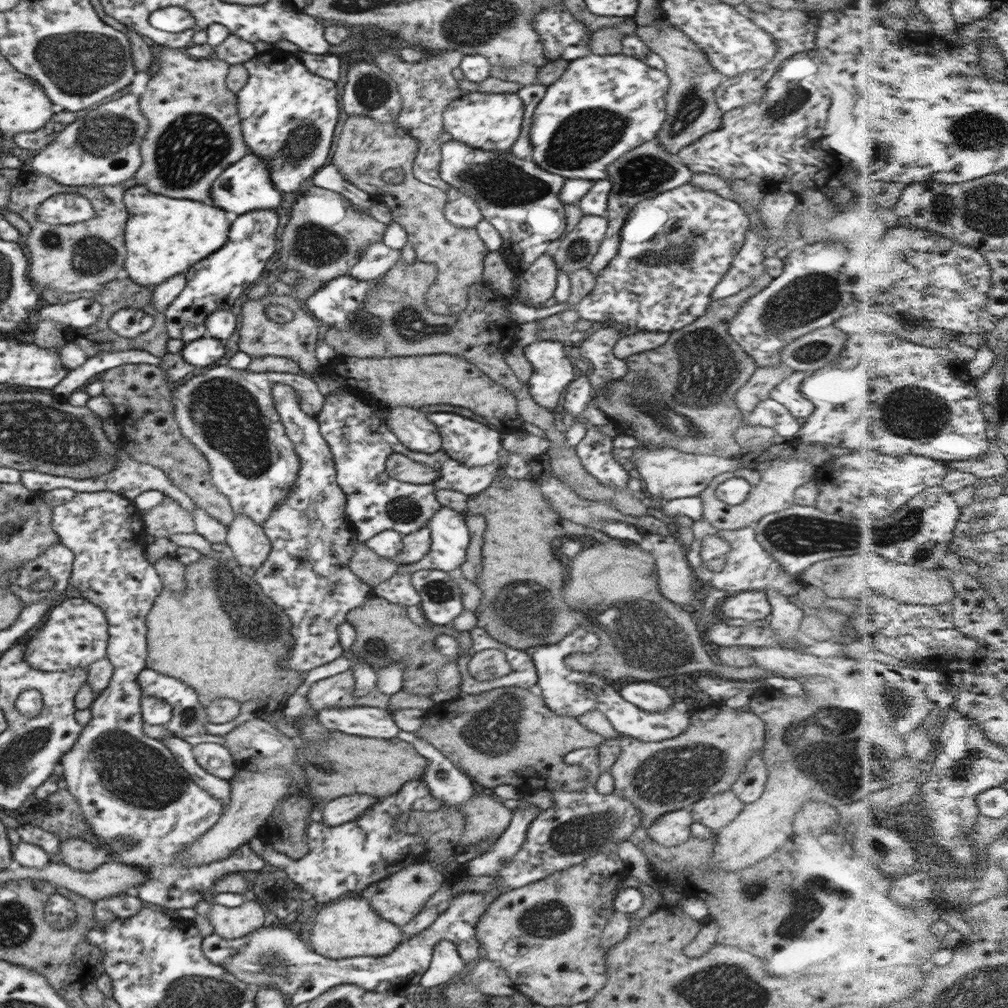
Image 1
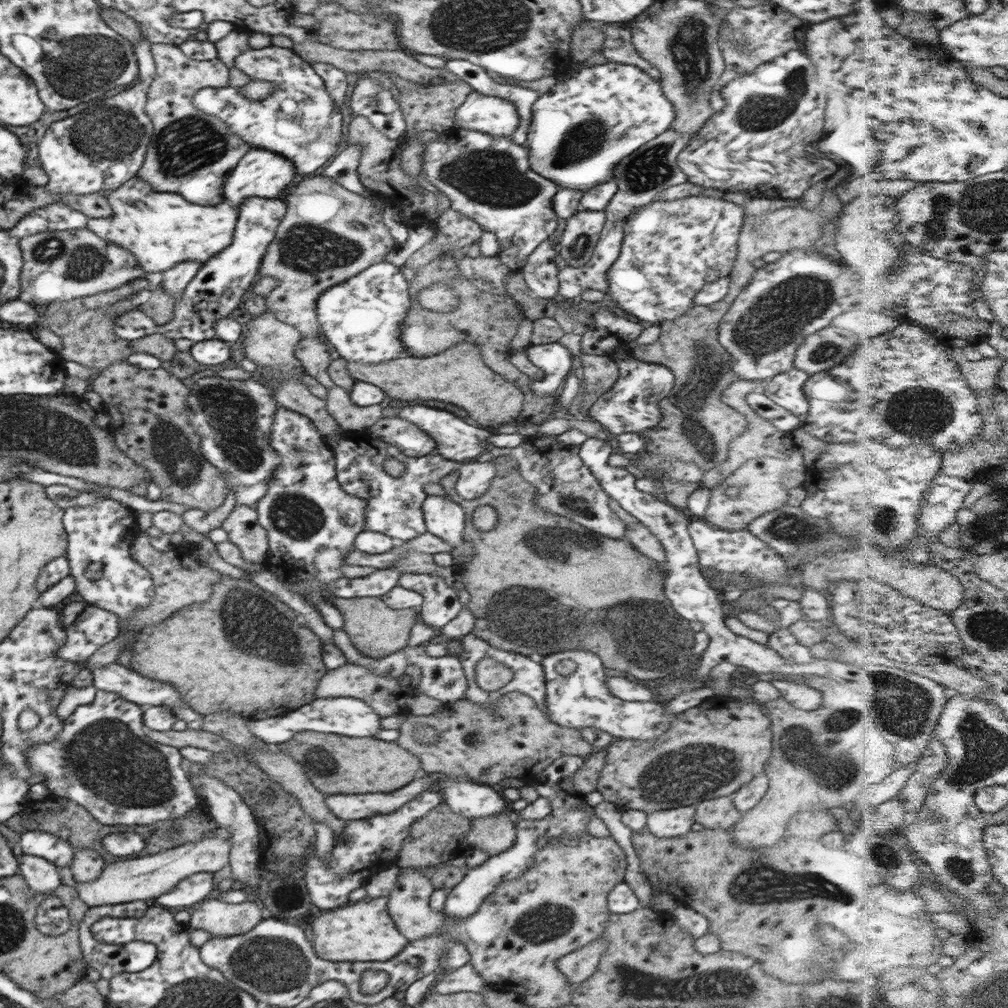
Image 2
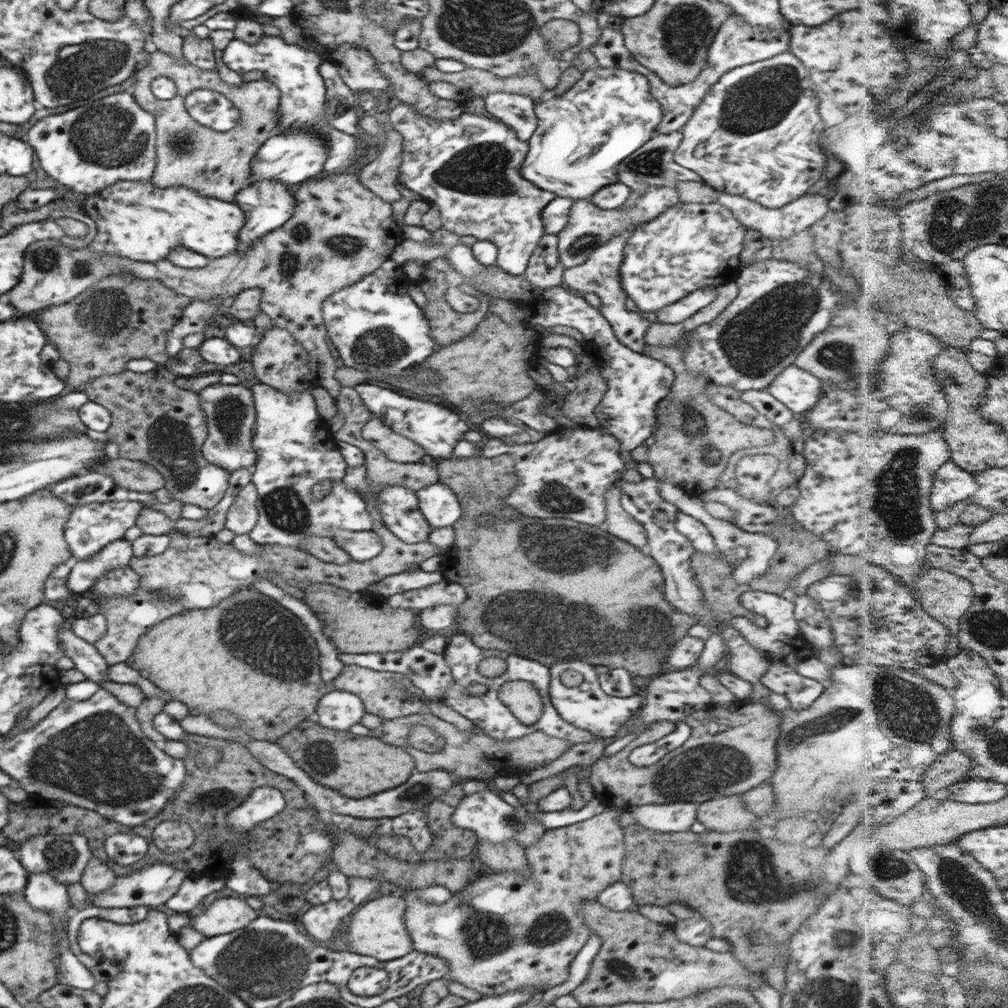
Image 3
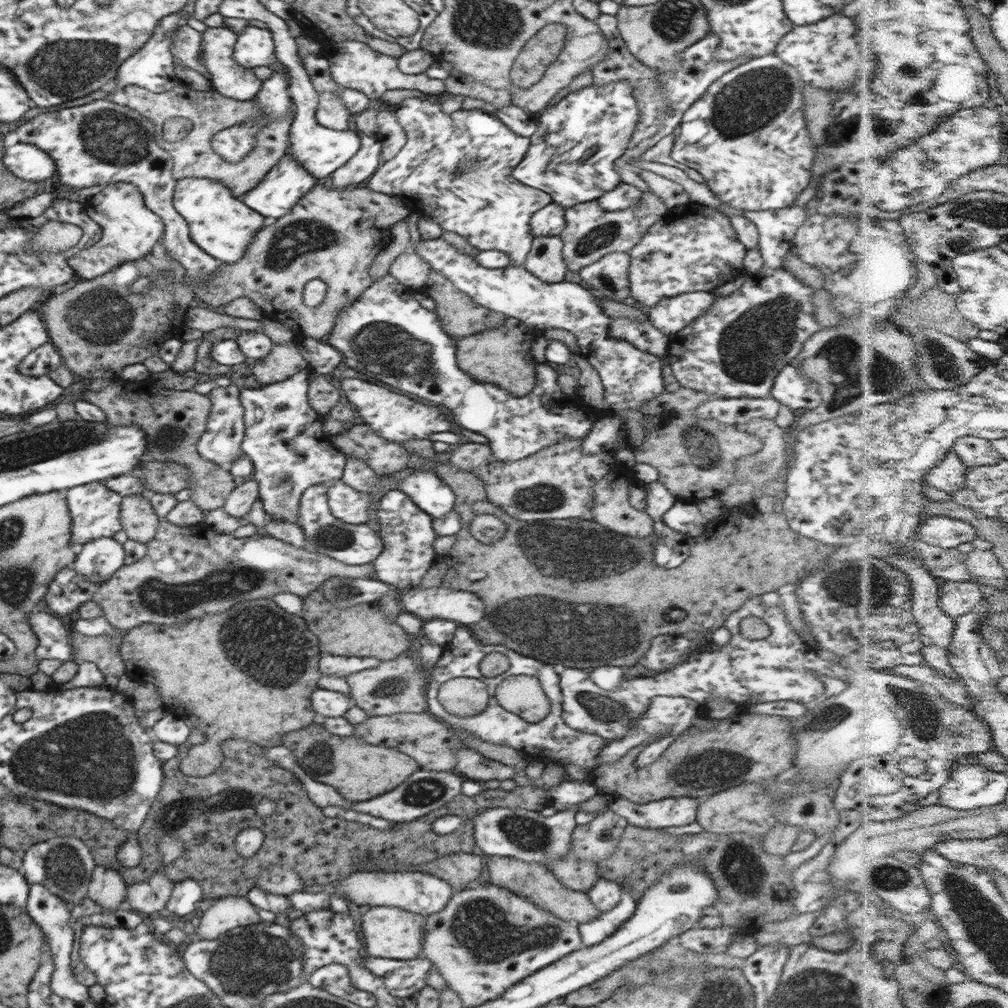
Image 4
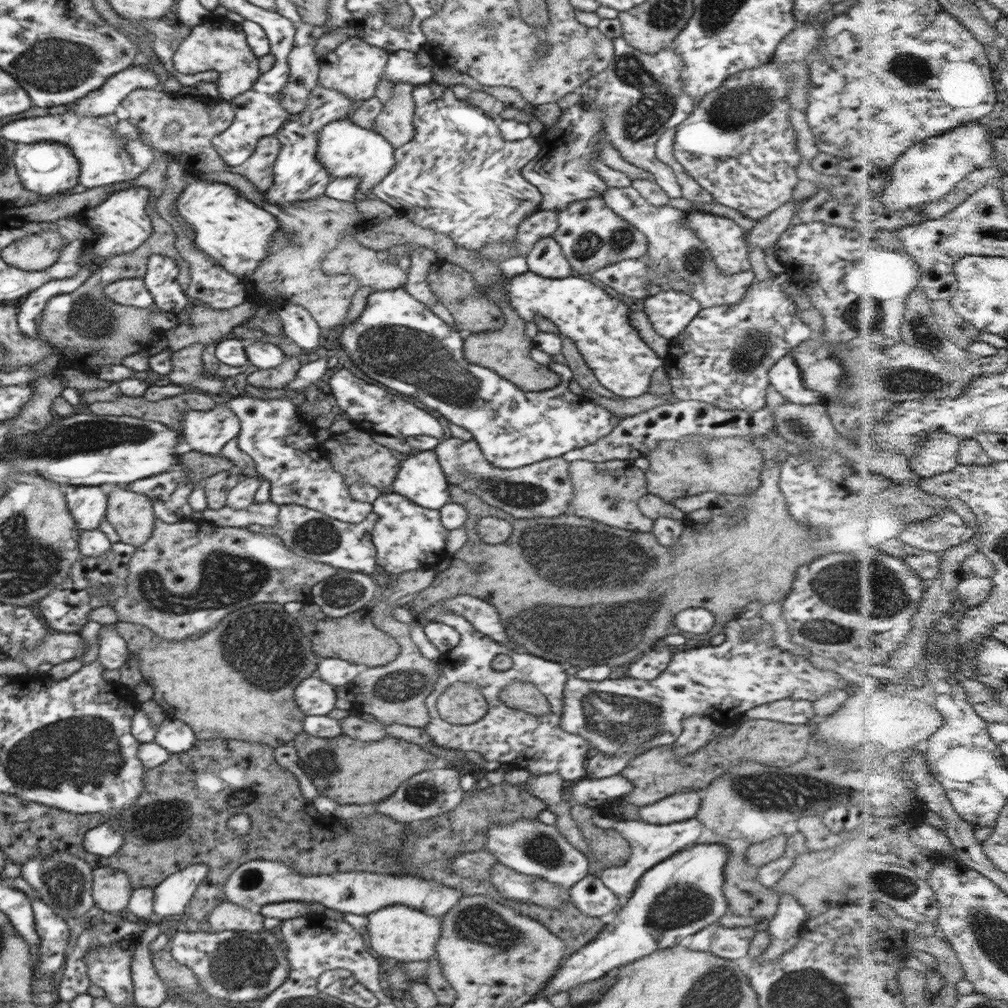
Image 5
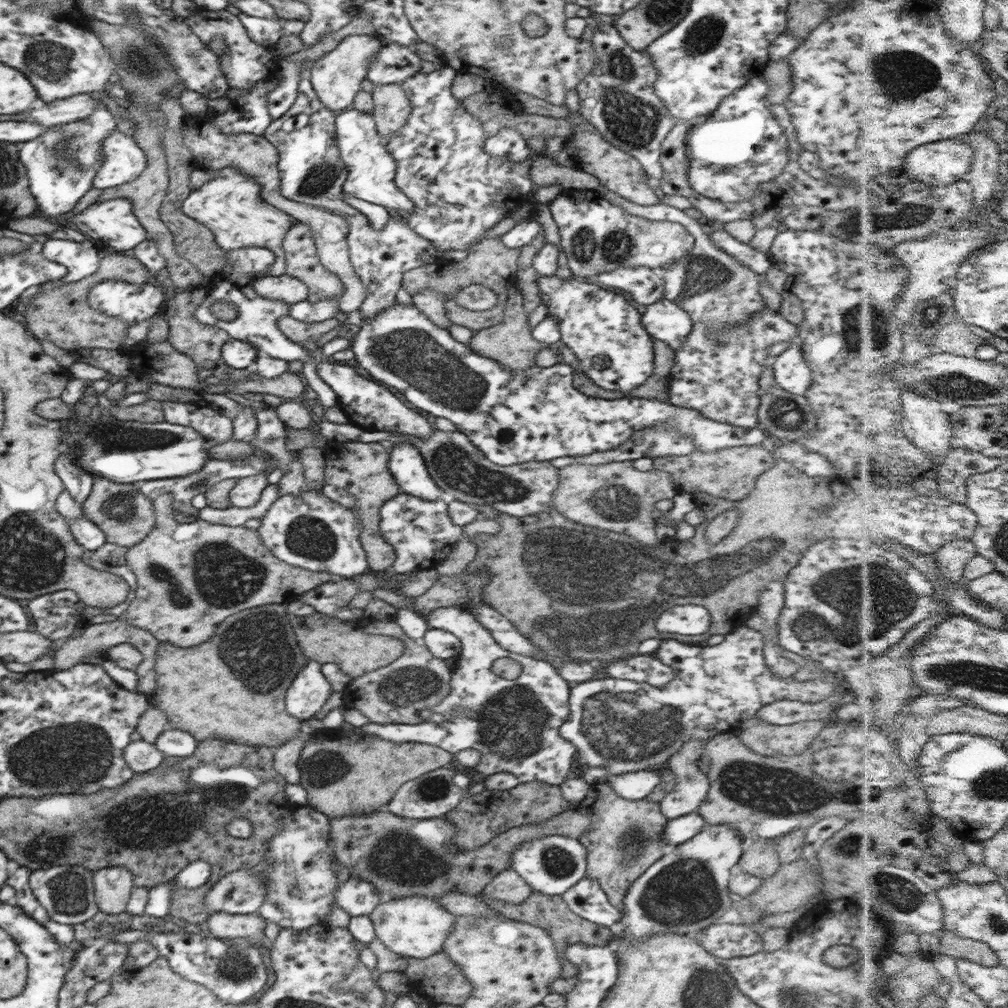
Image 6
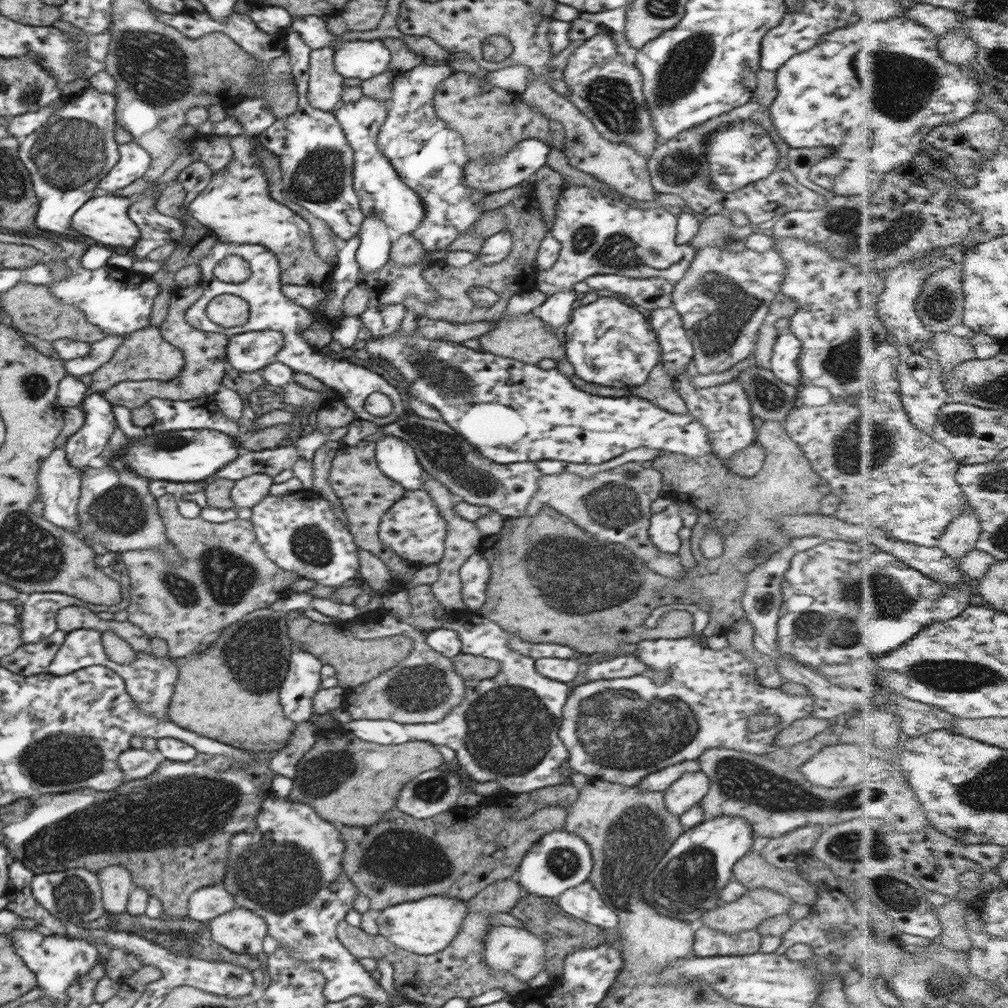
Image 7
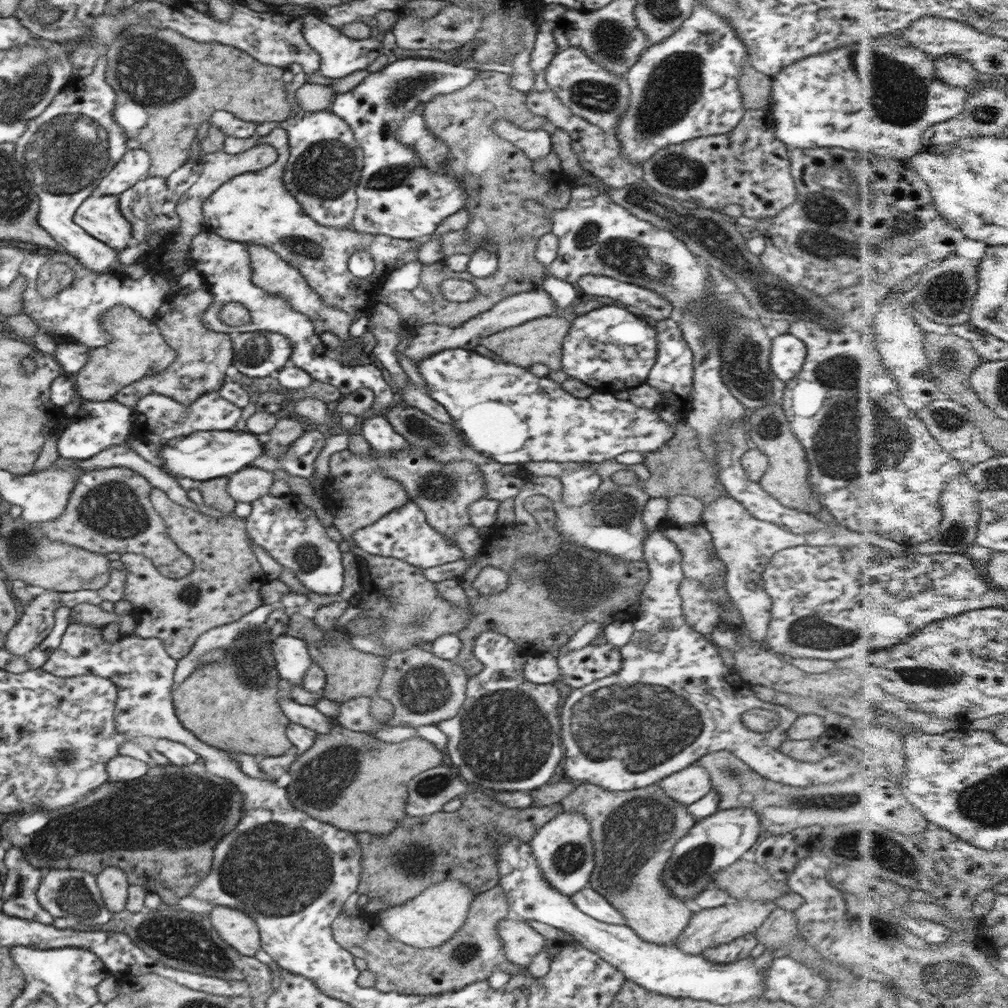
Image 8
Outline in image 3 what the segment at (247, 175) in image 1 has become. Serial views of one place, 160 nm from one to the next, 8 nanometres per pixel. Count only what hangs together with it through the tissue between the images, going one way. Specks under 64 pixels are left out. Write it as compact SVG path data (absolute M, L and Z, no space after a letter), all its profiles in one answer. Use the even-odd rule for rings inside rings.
M291 129L274 132L259 147L249 165L249 183L263 179L273 179L285 183L297 184L323 174L323 165L328 155L326 140L317 133L308 133L303 129Z

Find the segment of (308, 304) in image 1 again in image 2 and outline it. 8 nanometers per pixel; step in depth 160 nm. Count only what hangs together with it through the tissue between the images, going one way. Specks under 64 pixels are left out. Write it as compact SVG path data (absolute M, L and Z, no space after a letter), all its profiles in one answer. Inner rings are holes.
M381 261L327 288L316 300L315 312L317 322L324 334L322 338L327 340L330 348L338 352L339 357L347 363L377 364L405 356L404 346L400 341L400 328L402 328L408 307L408 282L401 274L400 267Z

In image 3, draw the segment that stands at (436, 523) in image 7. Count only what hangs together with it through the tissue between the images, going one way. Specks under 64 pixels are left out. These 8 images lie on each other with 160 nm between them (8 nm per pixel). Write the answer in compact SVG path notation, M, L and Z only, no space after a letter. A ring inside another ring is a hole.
M386 486L376 494L370 496L376 500L377 510L379 510L379 518L381 524L391 534L394 534L401 542L407 544L417 544L419 542L427 541L427 537L431 527L425 521L425 518L418 510L418 500L413 490L409 490L401 486Z

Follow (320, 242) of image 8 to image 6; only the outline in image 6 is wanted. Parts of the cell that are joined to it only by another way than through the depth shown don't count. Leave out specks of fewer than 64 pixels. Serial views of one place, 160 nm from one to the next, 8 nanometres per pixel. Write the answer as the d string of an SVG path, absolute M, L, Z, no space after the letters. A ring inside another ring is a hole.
M223 168L220 174L192 191L183 199L181 210L193 220L208 228L215 244L225 252L257 246L271 251L274 261L264 275L279 276L284 273L282 240L296 220L292 215L279 212L259 198L257 183L233 168Z

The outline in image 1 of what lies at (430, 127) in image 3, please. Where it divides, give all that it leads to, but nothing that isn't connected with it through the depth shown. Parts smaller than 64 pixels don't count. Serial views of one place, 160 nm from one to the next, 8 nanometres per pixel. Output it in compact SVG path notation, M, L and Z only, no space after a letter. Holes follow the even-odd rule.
M448 140L440 146L439 177L456 188L461 194L474 198L483 220L486 220L500 234L502 243L498 251L514 271L525 270L538 256L545 252L550 242L559 238L565 228L563 204L558 199L564 178L546 172L536 166L531 158L520 159L510 151L475 149L456 140Z

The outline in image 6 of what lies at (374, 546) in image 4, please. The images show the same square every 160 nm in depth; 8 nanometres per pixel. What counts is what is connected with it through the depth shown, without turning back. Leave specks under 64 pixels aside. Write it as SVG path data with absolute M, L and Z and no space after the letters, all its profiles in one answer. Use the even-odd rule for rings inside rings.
M309 491L299 496L278 496L256 529L260 541L280 562L313 572L327 572L336 578L358 578L367 572L368 562L359 542L361 523L353 512Z

